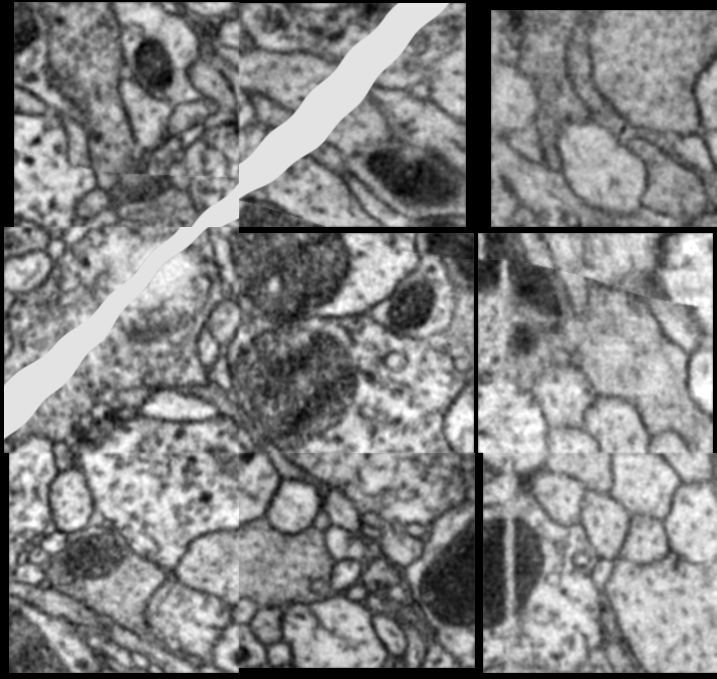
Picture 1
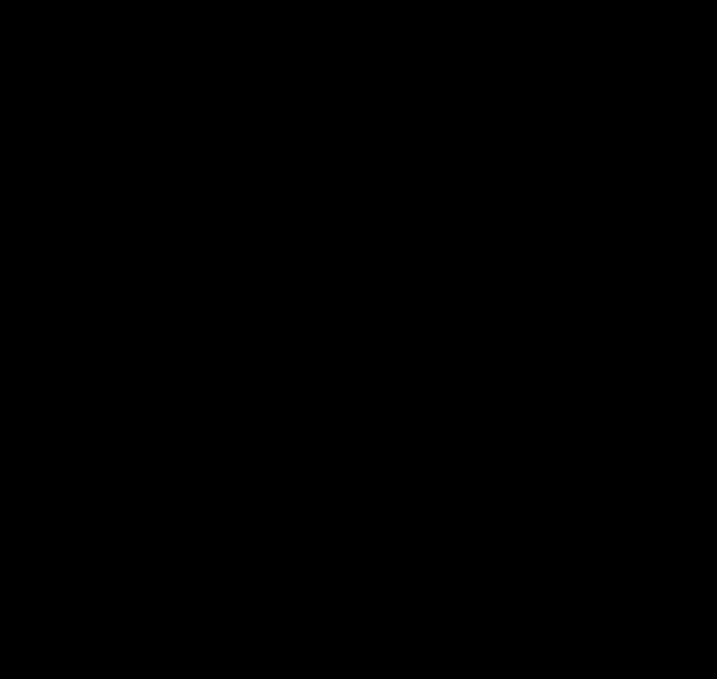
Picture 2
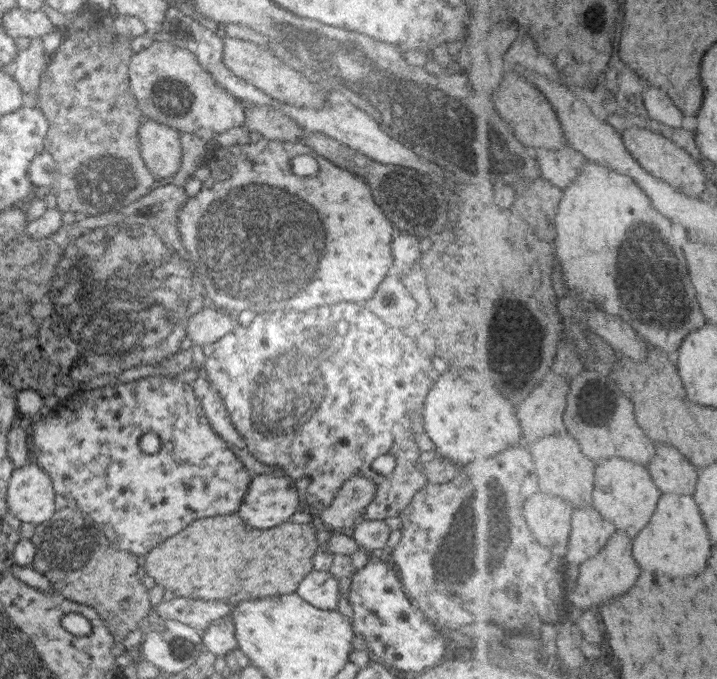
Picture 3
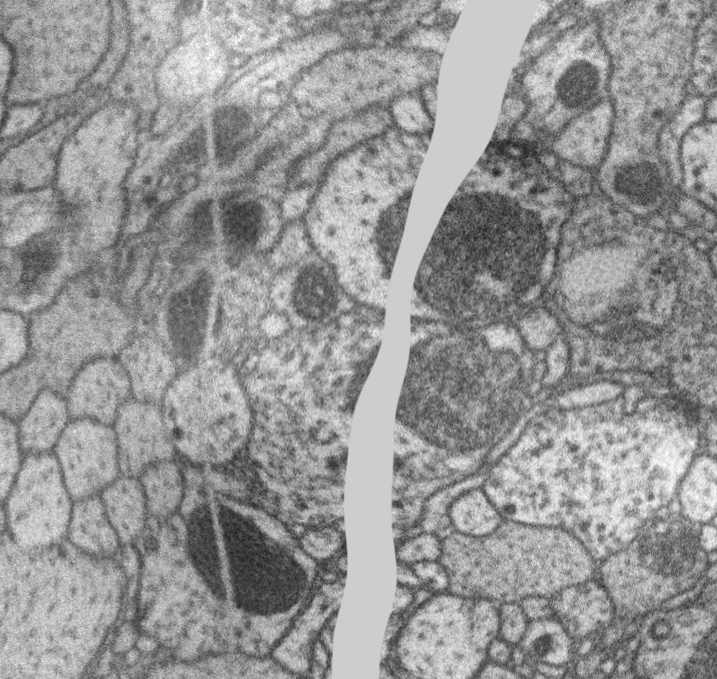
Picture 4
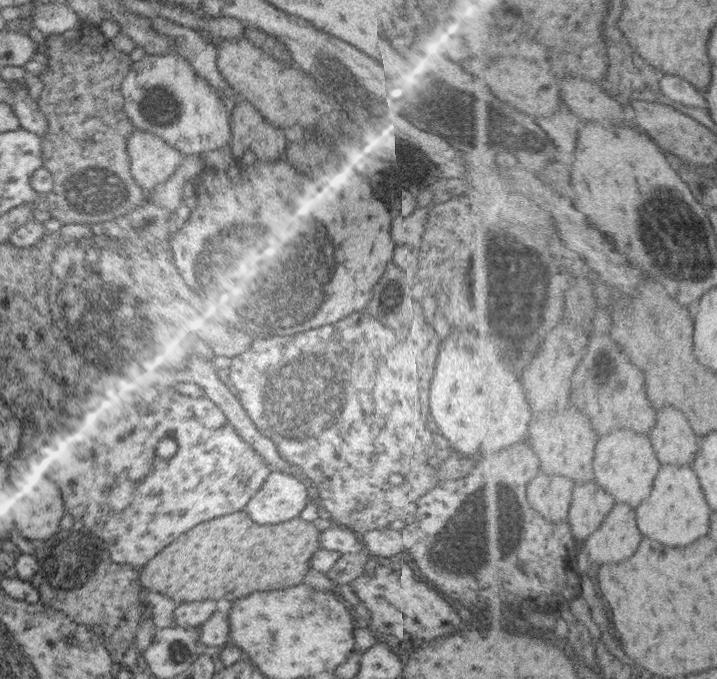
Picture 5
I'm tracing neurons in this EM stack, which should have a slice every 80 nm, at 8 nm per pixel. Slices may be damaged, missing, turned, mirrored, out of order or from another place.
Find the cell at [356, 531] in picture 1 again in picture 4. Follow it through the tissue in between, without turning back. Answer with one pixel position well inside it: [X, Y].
[437, 517]

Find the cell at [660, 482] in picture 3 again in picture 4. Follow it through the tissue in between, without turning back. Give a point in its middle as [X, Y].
[36, 430]

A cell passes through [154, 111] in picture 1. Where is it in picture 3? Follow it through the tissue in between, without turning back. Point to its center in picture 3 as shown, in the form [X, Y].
[160, 147]

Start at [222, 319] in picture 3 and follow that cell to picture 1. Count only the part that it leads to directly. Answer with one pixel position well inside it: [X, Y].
[225, 318]

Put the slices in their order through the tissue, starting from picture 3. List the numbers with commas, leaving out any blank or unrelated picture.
3, 5, 4, 1

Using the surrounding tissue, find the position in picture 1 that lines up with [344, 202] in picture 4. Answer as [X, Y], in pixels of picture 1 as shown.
[346, 220]

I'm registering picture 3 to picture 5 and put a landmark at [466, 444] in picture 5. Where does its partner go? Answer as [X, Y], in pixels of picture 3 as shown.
[459, 450]

